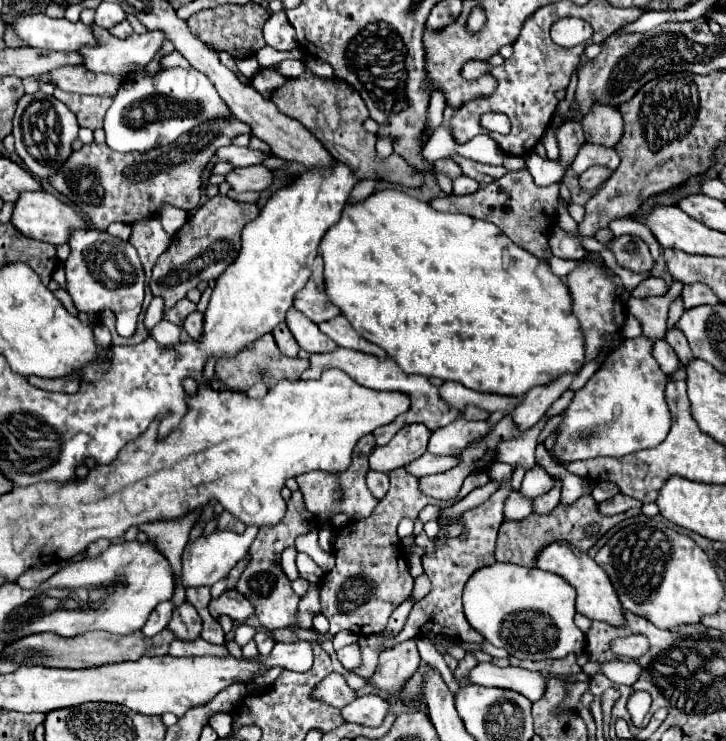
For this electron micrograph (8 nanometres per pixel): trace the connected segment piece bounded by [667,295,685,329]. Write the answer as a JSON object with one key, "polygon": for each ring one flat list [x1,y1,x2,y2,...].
{"polygon":[[679,295,669,307,667,329,673,327,678,322,684,311,683,302]]}

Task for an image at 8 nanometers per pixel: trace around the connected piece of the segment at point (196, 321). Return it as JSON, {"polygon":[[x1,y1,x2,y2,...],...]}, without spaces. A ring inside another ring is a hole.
{"polygon":[[199,310,191,312,191,314,185,318,183,328,187,330,187,334,189,334,191,338,197,338,197,336,201,334,201,320,203,320,203,314,201,314]]}

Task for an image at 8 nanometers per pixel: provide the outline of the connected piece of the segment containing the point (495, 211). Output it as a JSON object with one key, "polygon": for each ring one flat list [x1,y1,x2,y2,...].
{"polygon":[[527,168,507,172,499,180,481,186,477,192,469,196,443,196,431,200,431,206,439,212,461,212,473,218,481,218,497,224,501,232,505,232,517,246,537,256,541,262,549,264,549,234,557,224,557,204,559,204,559,182,551,186,537,186]]}

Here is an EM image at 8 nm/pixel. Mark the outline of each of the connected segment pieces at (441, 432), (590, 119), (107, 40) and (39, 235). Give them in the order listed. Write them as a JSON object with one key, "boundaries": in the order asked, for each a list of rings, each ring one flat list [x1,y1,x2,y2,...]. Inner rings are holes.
{"boundaries":[[[463,418,451,422,449,426,437,428,431,432,427,452,431,454,459,454,463,446,471,444,479,436,489,432,489,426,485,422,467,422]],[[601,102,593,104,593,108,585,114,581,124,585,130,587,142,609,146,609,148,617,144,623,132,623,120,621,120,619,108,601,104]],[[93,24,91,32,97,38,97,44,95,46,83,46,79,50,79,54,83,56,83,66,87,70,95,72,95,74,99,74,99,72,103,72,103,74,129,74,133,66,143,68,143,66,147,66,155,58,155,54,161,50,163,42,167,40,165,32,161,32,161,30,149,30,145,34,135,34,133,32,127,38,115,38,109,30,97,28]],[[35,190,35,192,21,192,19,198,15,200,15,208,11,214,11,224,29,238,43,240,49,244,63,244,69,238,69,232,73,228,87,228,89,224,83,220,83,216,69,204,61,202,53,194,45,190]]]}

